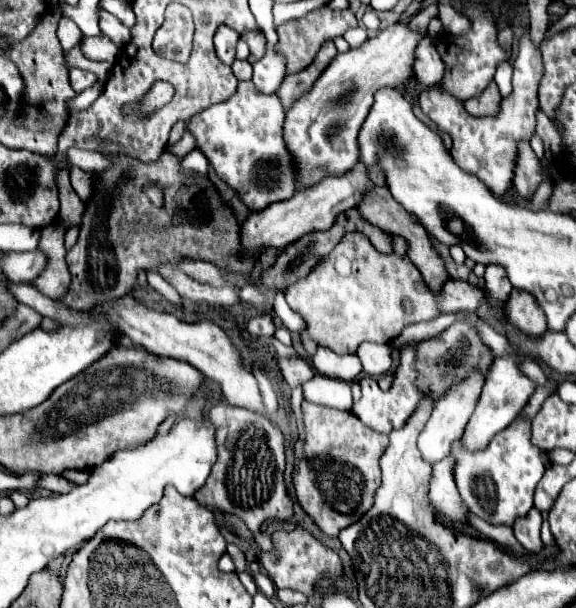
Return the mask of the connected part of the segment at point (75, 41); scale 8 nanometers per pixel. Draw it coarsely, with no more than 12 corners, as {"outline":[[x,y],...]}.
{"outline":[[61,17],[56,33],[62,49],[79,45],[81,29]]}

